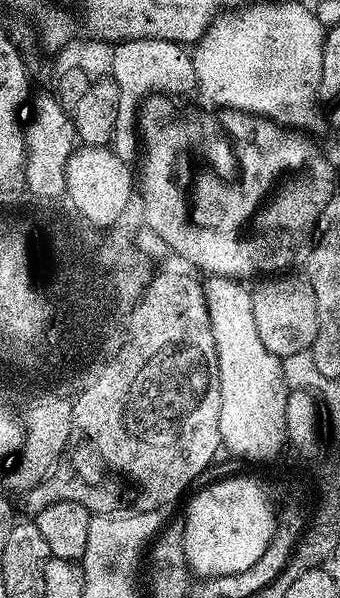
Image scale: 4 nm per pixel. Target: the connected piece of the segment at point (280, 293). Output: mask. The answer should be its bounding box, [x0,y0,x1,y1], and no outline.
[253,273,317,359]

